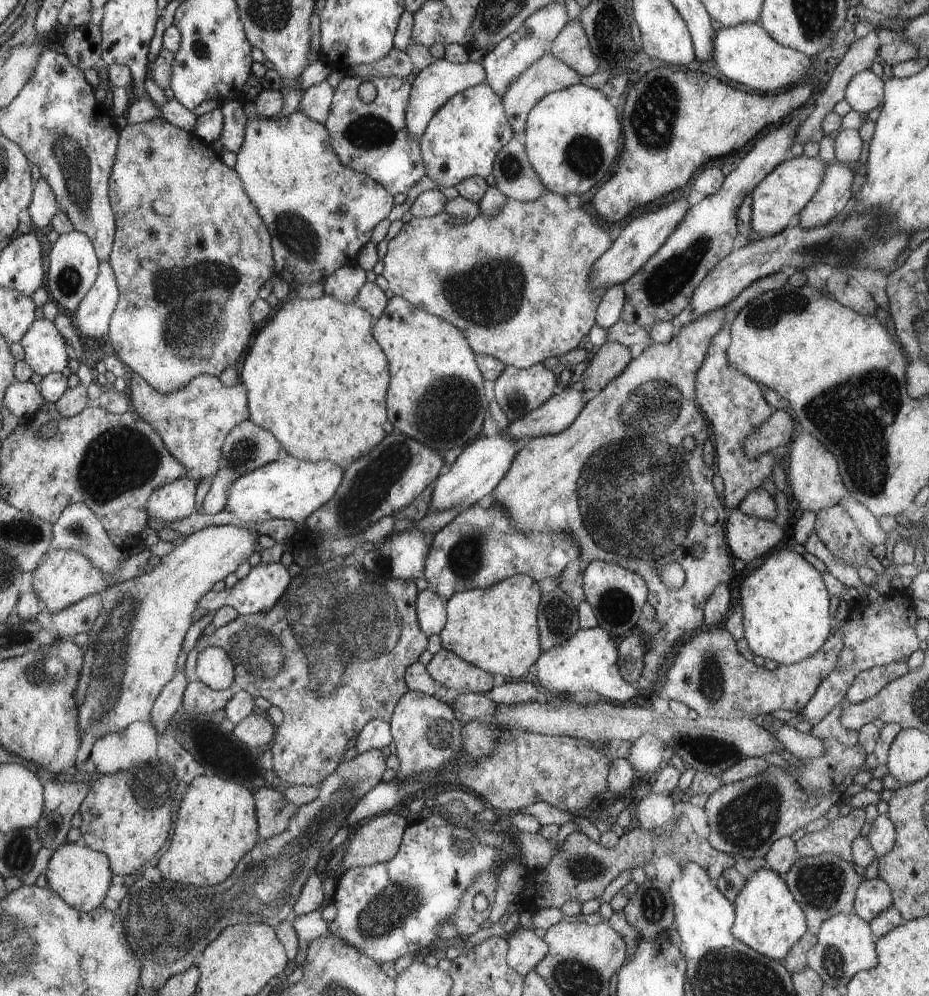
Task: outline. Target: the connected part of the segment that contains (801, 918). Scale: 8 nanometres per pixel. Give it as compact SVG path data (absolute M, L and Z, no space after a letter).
M763 867L754 871L745 882L738 898L732 900L735 905L732 933L740 942L758 951L758 954L782 962L789 956L790 949L808 932L804 911L793 897L784 877L775 870Z

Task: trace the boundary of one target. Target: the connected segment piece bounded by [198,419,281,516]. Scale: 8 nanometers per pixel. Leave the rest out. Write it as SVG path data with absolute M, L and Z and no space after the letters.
M250 419L238 424L229 436L225 438L221 469L212 478L211 488L205 496L202 507L198 510L198 514L213 516L225 510L226 502L228 502L230 496L230 486L233 486L234 482L241 476L244 476L244 474L277 461L280 448L281 441L273 434L273 431L264 430Z

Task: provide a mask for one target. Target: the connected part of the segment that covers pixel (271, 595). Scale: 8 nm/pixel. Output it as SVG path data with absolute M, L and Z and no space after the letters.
M261 562L257 566L252 567L249 574L245 578L242 578L242 580L238 580L232 588L224 589L222 592L210 590L210 592L206 593L201 601L198 602L198 608L206 609L212 612L212 614L215 614L222 606L232 606L234 610L238 611L239 615L244 616L268 612L272 610L288 592L290 580L292 580L292 578L290 578L286 566L282 566L282 564L278 563L265 564Z

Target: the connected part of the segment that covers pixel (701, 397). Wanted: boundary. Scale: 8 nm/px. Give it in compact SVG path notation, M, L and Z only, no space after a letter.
M713 344L709 348L705 364L697 372L696 399L698 406L702 406L702 414L706 414L706 420L714 426L714 467L724 483L722 498L725 498L728 510L738 510L750 492L763 487L768 478L772 479L774 467L780 466L782 459L781 450L770 450L758 458L750 458L745 448L747 439L773 416L772 408L768 406L769 401L764 400L758 383L730 366L726 350Z

